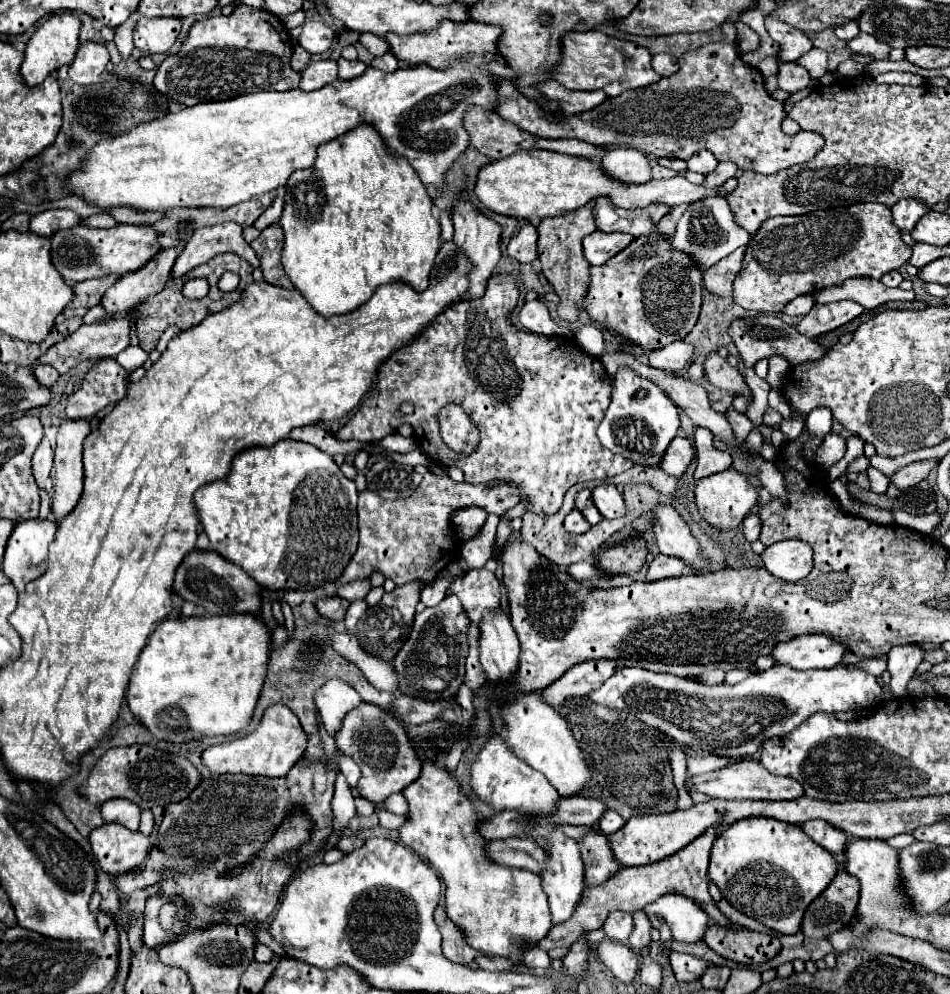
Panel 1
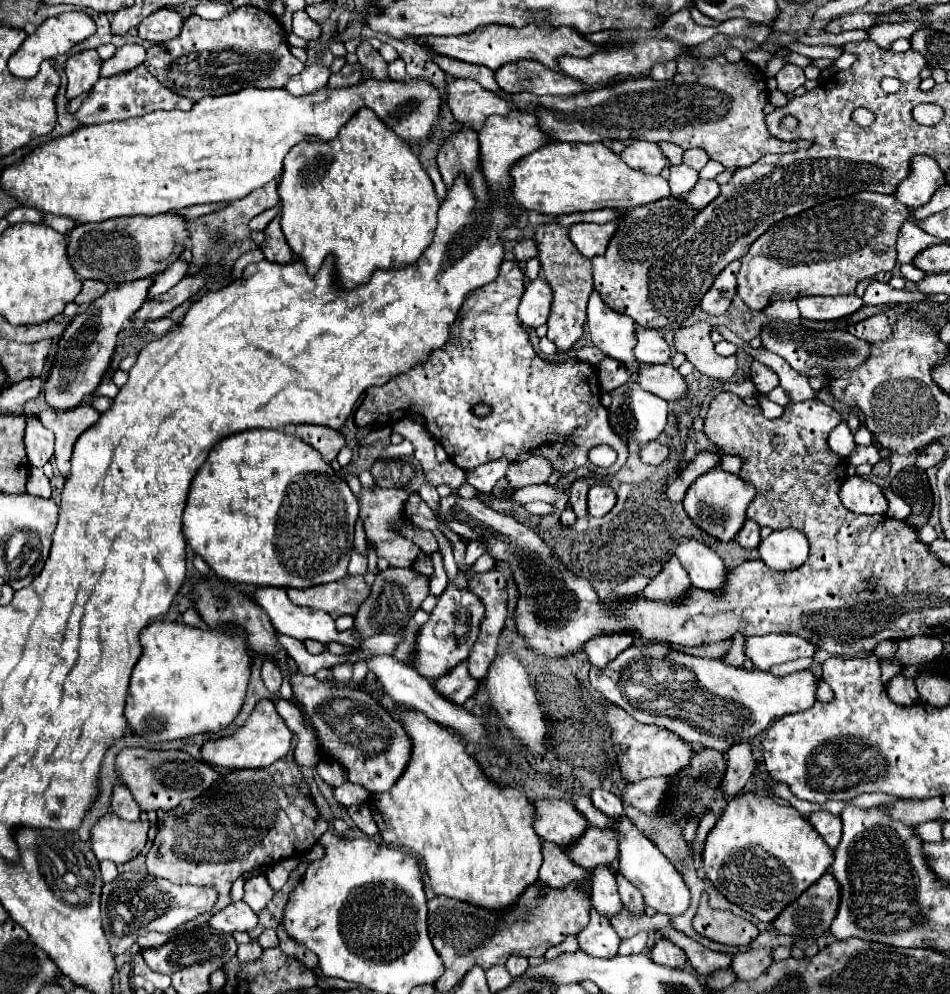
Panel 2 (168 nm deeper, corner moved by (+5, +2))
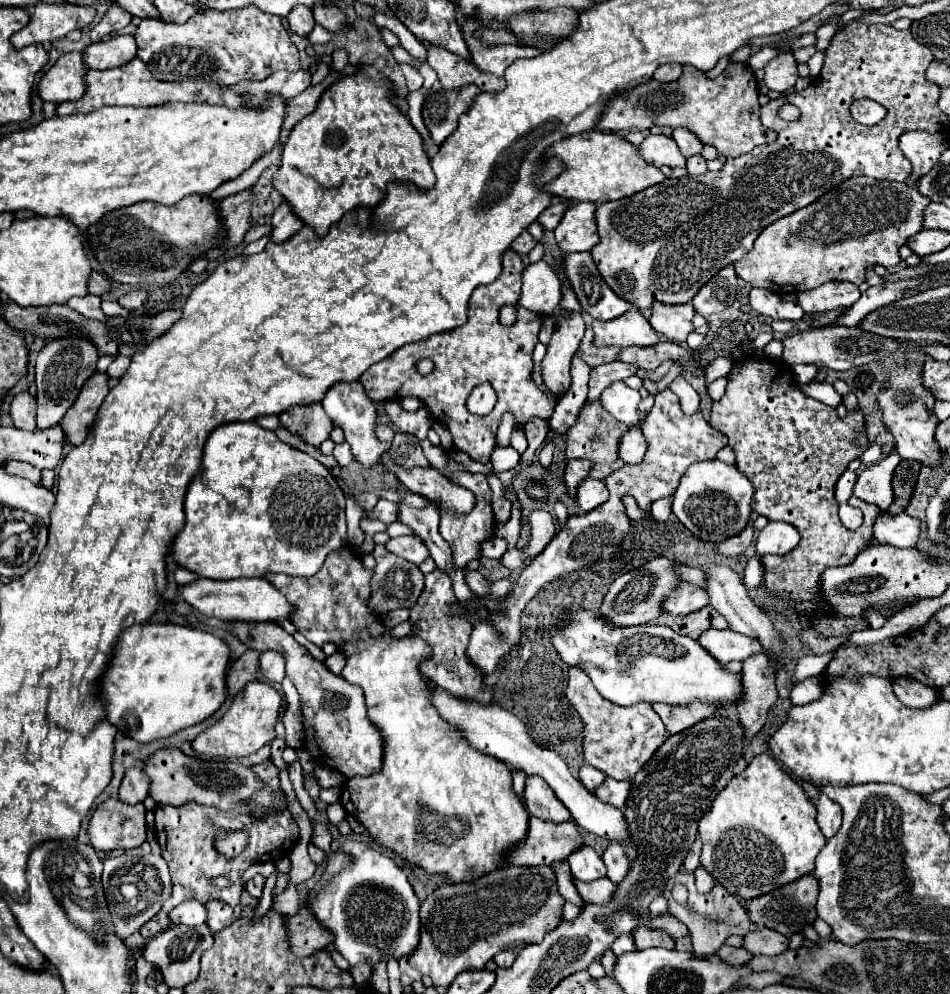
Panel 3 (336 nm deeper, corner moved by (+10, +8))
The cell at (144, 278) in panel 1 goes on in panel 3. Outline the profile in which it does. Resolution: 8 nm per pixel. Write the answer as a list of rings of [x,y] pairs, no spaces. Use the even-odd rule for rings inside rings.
[[[51,339],[37,355],[35,363],[35,387],[37,387],[37,427],[47,429],[61,421],[65,411],[75,403],[83,383],[95,373],[99,359],[97,347],[87,339]]]

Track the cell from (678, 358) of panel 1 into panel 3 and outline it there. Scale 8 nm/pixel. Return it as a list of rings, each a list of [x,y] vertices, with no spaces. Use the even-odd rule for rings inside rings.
[[[639,309],[627,311],[627,315],[621,315],[611,321],[595,321],[593,323],[593,345],[595,347],[651,347],[655,341],[659,341],[659,333],[649,325],[649,321],[639,313]]]

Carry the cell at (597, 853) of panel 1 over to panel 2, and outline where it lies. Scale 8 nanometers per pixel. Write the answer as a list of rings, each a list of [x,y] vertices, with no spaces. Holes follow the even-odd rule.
[[[538,799],[534,801],[534,809],[534,831],[544,841],[552,841],[558,847],[570,845],[588,829],[588,823],[580,817],[580,813],[576,813],[570,801]]]

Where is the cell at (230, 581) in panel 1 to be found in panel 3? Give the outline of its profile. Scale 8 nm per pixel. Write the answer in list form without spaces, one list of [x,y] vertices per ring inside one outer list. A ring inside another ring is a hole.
[[[229,621],[227,629],[249,649],[271,649],[285,657],[285,673],[301,697],[305,749],[311,753],[317,765],[339,771],[347,779],[357,775],[373,775],[383,769],[383,735],[375,727],[375,723],[367,719],[367,707],[361,687],[355,687],[343,677],[333,675],[321,661],[313,659],[283,627],[273,621]]]

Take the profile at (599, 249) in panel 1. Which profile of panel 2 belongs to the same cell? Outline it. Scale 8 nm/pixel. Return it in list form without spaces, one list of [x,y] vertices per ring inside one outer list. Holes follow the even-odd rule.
[[[608,221],[604,225],[576,223],[576,225],[570,225],[568,237],[584,257],[592,259],[592,257],[604,253],[604,249],[606,249],[606,245],[608,245],[614,231],[616,231],[614,221]]]

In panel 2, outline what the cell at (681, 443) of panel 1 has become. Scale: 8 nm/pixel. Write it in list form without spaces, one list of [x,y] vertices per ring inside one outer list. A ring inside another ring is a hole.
[[[650,441],[650,445],[644,445],[640,449],[640,459],[648,465],[660,465],[666,457],[668,457],[668,447],[664,447],[656,441]]]

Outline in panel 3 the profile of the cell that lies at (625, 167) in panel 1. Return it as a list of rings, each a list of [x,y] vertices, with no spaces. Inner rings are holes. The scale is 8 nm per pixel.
[[[649,133],[637,149],[639,149],[639,155],[655,167],[663,167],[663,165],[685,167],[685,157],[679,153],[675,141],[665,135],[651,135]]]

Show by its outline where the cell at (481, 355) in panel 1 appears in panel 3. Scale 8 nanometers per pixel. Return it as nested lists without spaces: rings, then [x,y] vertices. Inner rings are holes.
[[[507,249],[503,253],[503,271],[501,275],[489,283],[479,285],[471,299],[469,299],[469,313],[467,323],[443,335],[433,335],[423,343],[411,343],[395,351],[395,355],[383,359],[381,363],[371,365],[363,375],[361,383],[367,395],[375,403],[383,401],[399,401],[403,397],[417,397],[429,409],[433,421],[443,423],[449,427],[453,435],[453,449],[467,453],[471,459],[479,463],[489,463],[497,427],[505,413],[513,413],[515,425],[523,427],[531,417],[549,419],[559,398],[548,397],[531,379],[531,355],[537,343],[537,333],[541,327],[541,315],[519,307],[519,293],[521,293],[521,273],[525,265],[521,257]],[[511,305],[517,311],[517,321],[511,325],[501,325],[499,311],[501,307]],[[421,359],[431,359],[435,369],[429,375],[421,375],[417,371],[417,363]],[[481,383],[491,383],[497,393],[495,409],[485,415],[469,415],[465,401],[473,387]]]

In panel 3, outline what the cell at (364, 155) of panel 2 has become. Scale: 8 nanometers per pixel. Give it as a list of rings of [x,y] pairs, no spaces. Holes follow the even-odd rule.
[[[363,67],[357,75],[345,75],[341,81],[333,83],[319,101],[315,113],[301,119],[289,133],[287,143],[281,153],[281,167],[273,177],[275,191],[291,205],[295,217],[323,237],[329,227],[339,221],[345,213],[353,209],[377,207],[387,195],[391,183],[413,183],[419,191],[429,191],[435,185],[435,175],[431,161],[423,151],[419,133],[411,127],[409,119],[389,101],[391,95],[389,81],[379,75],[373,67]]]

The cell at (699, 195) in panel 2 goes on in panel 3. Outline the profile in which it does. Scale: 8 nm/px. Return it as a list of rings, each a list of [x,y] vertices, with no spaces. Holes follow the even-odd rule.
[[[695,155],[695,157],[687,159],[687,171],[689,171],[689,175],[705,175],[707,163],[705,163],[703,155]]]

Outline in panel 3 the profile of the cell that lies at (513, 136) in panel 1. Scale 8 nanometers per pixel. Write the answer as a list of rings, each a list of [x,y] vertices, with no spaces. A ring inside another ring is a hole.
[[[431,45],[427,49],[429,49],[427,61],[435,69],[443,89],[461,89],[465,85],[475,83],[475,85],[479,85],[481,91],[489,91],[489,93],[503,91],[505,79],[499,79],[493,75],[483,75],[473,63],[469,63],[463,57],[449,53],[441,47]]]

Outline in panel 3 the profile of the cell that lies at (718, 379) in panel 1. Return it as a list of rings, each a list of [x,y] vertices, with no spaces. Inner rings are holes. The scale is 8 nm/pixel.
[[[655,303],[651,307],[649,323],[665,339],[669,339],[673,343],[679,343],[679,345],[685,345],[687,335],[691,331],[695,331],[695,327],[691,323],[693,317],[695,317],[695,311],[693,311],[691,303],[683,303],[683,305]]]

